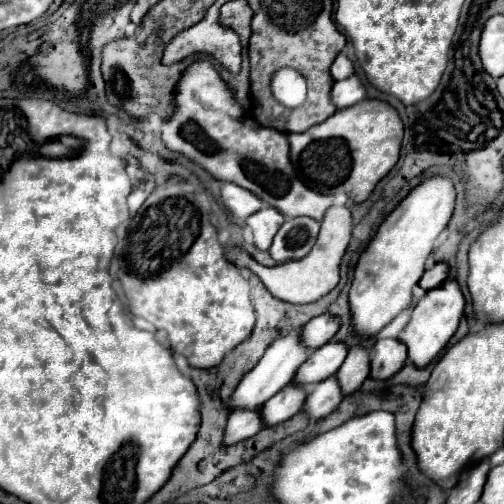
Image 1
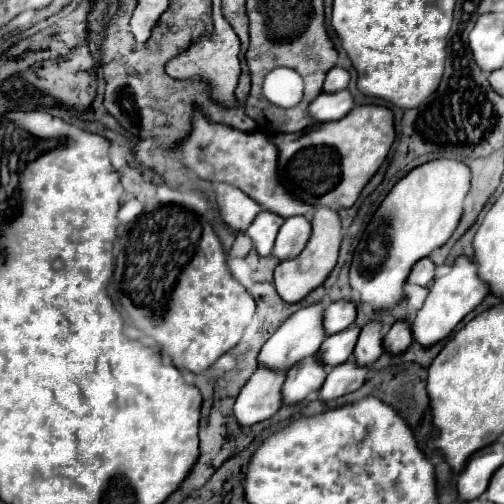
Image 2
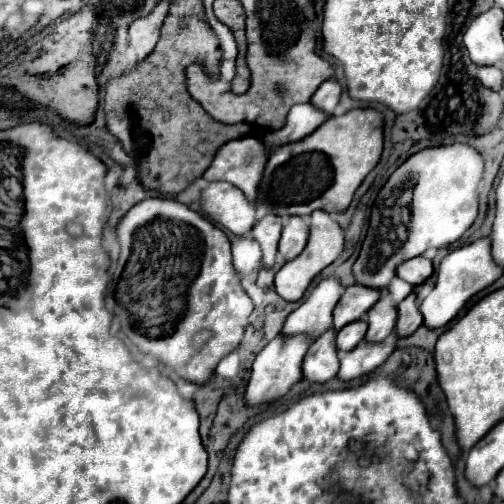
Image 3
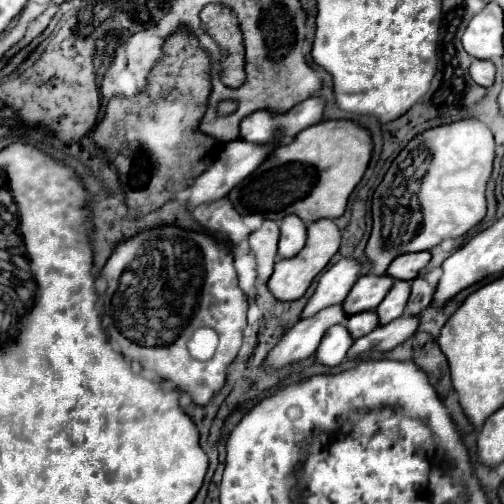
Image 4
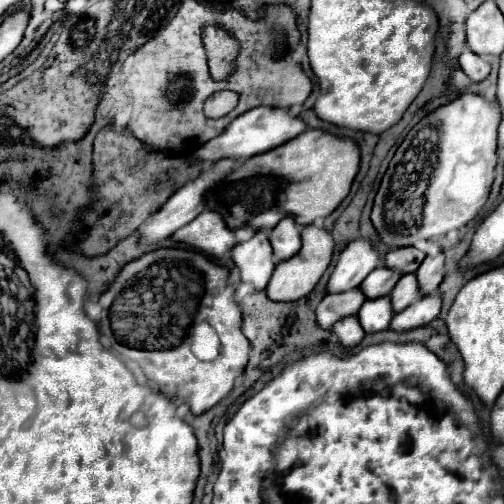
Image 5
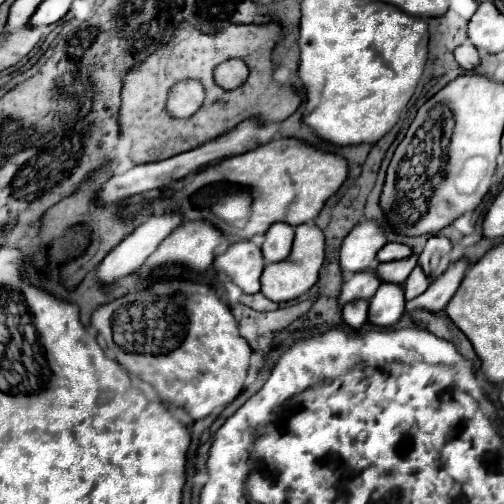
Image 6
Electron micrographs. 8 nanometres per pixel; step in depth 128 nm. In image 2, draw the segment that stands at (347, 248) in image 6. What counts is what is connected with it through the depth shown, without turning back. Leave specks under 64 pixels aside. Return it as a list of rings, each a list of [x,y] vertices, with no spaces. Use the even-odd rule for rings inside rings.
[[[316,302],[310,304],[298,312],[294,312],[288,320],[284,320],[284,324],[280,324],[280,328],[268,338],[268,342],[262,346],[258,360],[270,368],[292,368],[296,362],[300,362],[302,358],[318,352],[326,332],[322,328],[322,316],[324,316],[324,308],[326,302]]]

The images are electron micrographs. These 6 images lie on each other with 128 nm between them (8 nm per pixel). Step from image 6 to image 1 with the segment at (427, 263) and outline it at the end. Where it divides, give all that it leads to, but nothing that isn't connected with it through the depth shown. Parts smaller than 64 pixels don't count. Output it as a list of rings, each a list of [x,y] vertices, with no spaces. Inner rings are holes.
[[[380,338],[374,346],[374,356],[370,362],[370,376],[386,380],[396,374],[408,358],[408,348],[396,338]]]

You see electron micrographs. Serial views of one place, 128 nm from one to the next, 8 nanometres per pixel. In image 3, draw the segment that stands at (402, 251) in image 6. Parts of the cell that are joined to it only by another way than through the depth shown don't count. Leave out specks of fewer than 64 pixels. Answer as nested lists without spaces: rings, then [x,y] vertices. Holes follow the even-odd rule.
[[[416,256],[414,260],[406,260],[404,264],[400,264],[396,268],[396,276],[410,282],[410,284],[414,284],[414,286],[418,286],[426,278],[430,278],[432,272],[434,272],[432,262],[426,256]]]

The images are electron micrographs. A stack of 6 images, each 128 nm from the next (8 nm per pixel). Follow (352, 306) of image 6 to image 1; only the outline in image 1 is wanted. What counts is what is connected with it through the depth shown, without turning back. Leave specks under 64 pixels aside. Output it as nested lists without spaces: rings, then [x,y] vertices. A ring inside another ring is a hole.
[[[286,384],[280,392],[276,392],[276,396],[272,396],[262,406],[262,416],[266,426],[290,420],[294,414],[302,410],[306,396],[308,396],[306,388],[292,388],[292,384]]]

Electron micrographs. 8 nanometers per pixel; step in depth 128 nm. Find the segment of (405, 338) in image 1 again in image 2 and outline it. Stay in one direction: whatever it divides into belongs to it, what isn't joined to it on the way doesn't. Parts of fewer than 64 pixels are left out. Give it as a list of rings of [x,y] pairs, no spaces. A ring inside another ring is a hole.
[[[458,256],[452,262],[450,272],[432,284],[424,306],[418,310],[412,322],[414,340],[420,342],[422,346],[432,346],[438,340],[446,338],[456,328],[456,324],[484,300],[486,294],[488,294],[488,284],[484,284],[484,280],[478,278],[476,262],[468,256]]]

